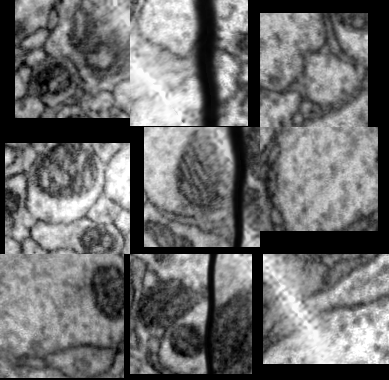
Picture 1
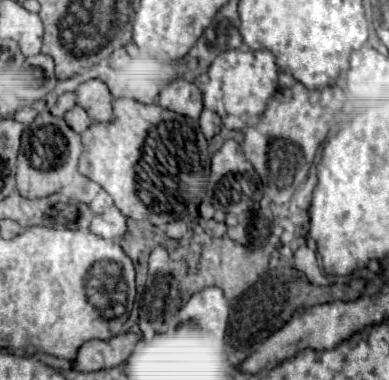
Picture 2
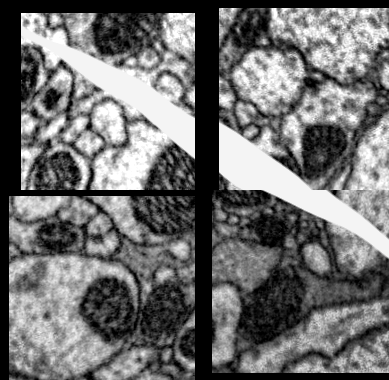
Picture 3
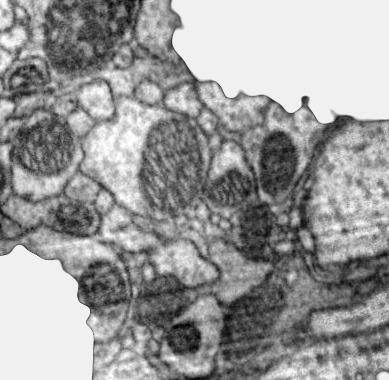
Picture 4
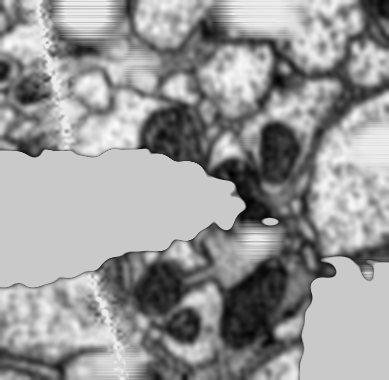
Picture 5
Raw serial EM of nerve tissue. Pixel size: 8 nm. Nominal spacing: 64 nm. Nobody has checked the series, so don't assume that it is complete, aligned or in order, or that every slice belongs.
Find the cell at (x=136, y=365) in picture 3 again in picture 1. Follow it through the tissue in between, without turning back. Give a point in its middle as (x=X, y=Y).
(x=81, y=363)

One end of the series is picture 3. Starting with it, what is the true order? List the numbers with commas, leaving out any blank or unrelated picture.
3, 2, 5, 4, 1

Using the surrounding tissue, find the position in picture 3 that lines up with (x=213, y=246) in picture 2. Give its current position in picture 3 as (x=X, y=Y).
(x=225, y=247)

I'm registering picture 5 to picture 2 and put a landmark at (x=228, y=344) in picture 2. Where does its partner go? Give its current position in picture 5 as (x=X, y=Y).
(x=226, y=333)

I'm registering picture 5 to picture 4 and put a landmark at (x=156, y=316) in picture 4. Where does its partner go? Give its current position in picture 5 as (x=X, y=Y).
(x=154, y=305)

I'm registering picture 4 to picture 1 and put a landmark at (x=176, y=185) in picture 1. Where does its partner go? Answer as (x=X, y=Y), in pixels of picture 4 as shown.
(x=142, y=186)

